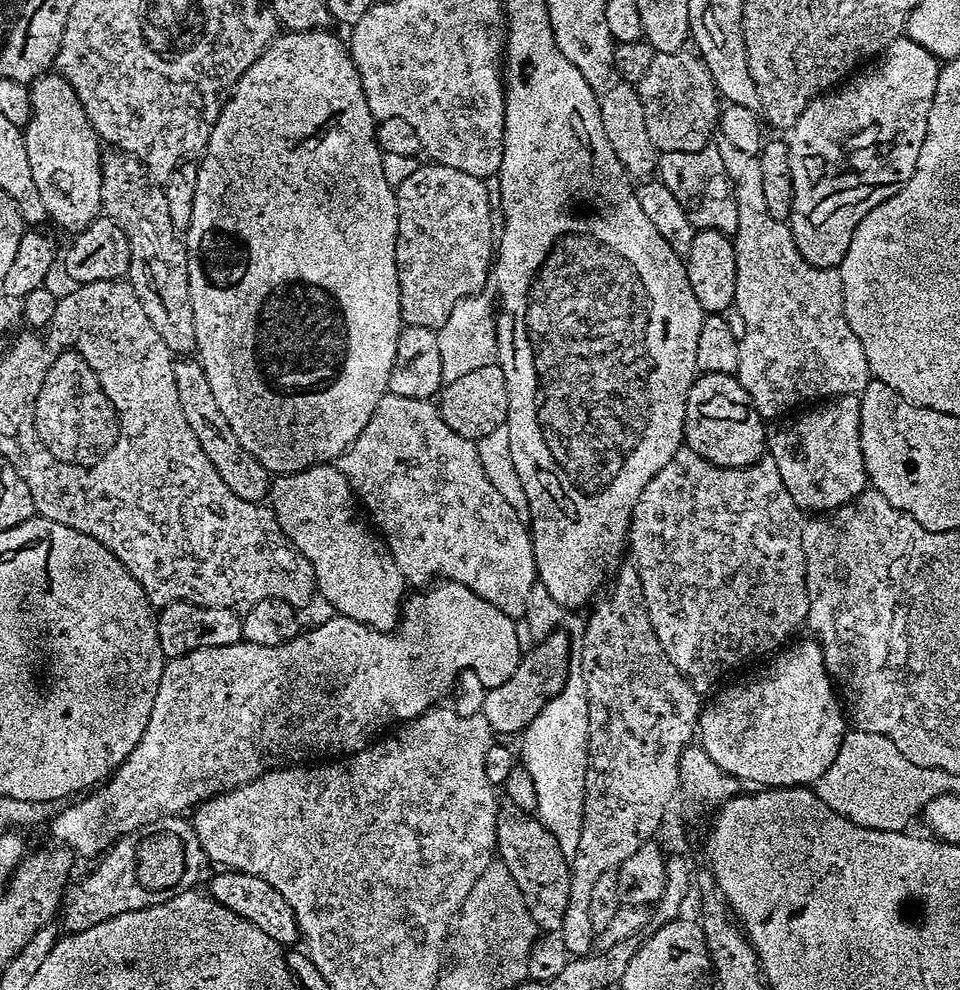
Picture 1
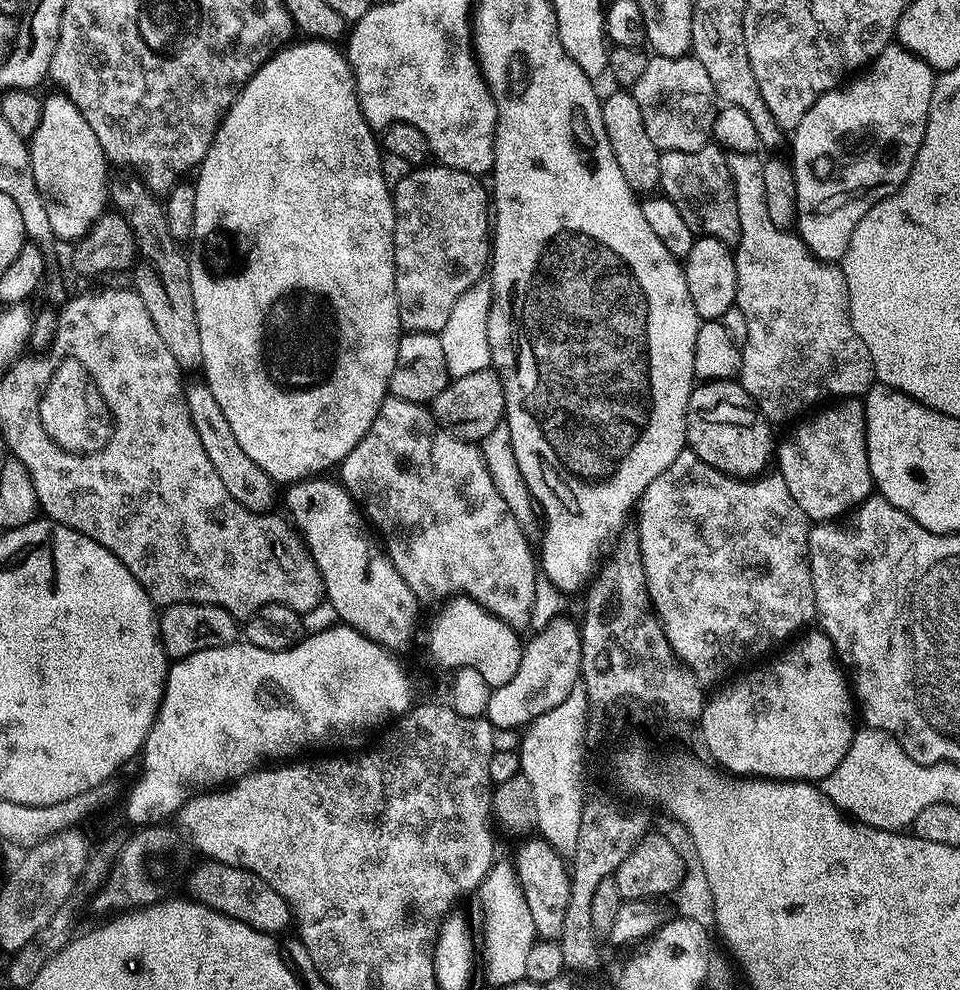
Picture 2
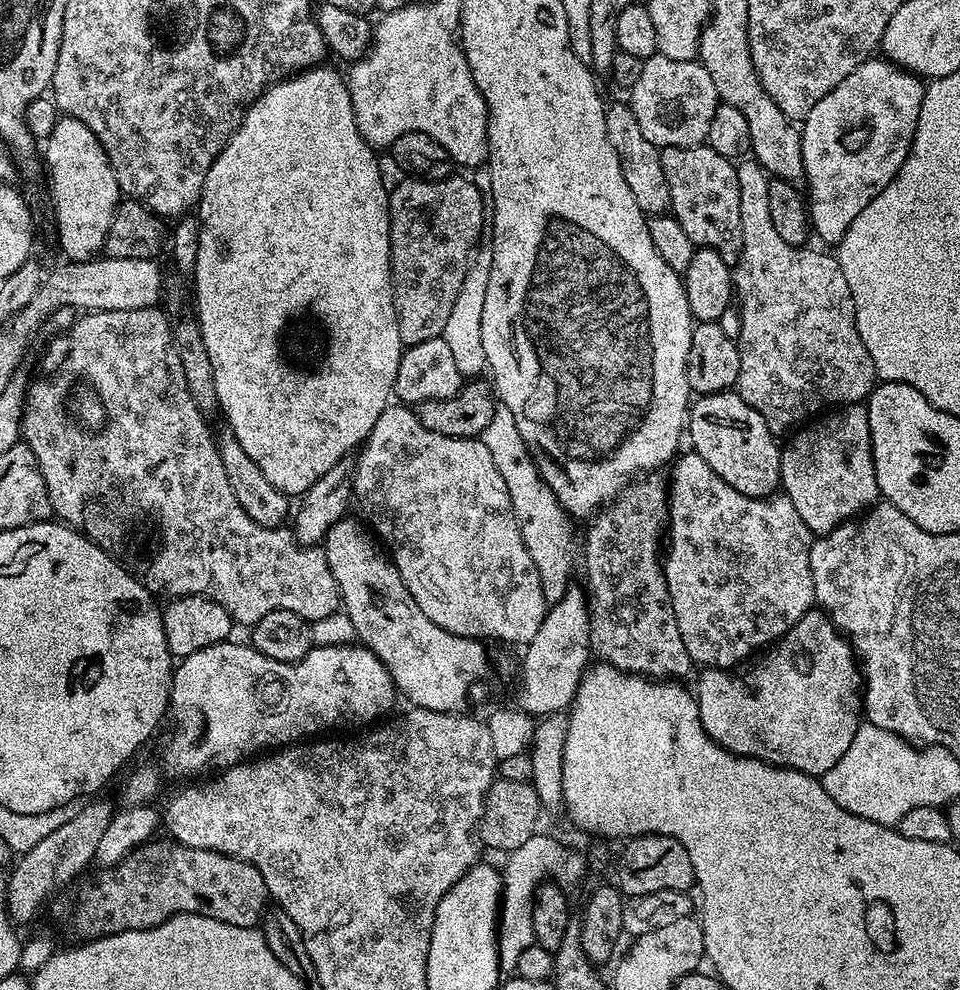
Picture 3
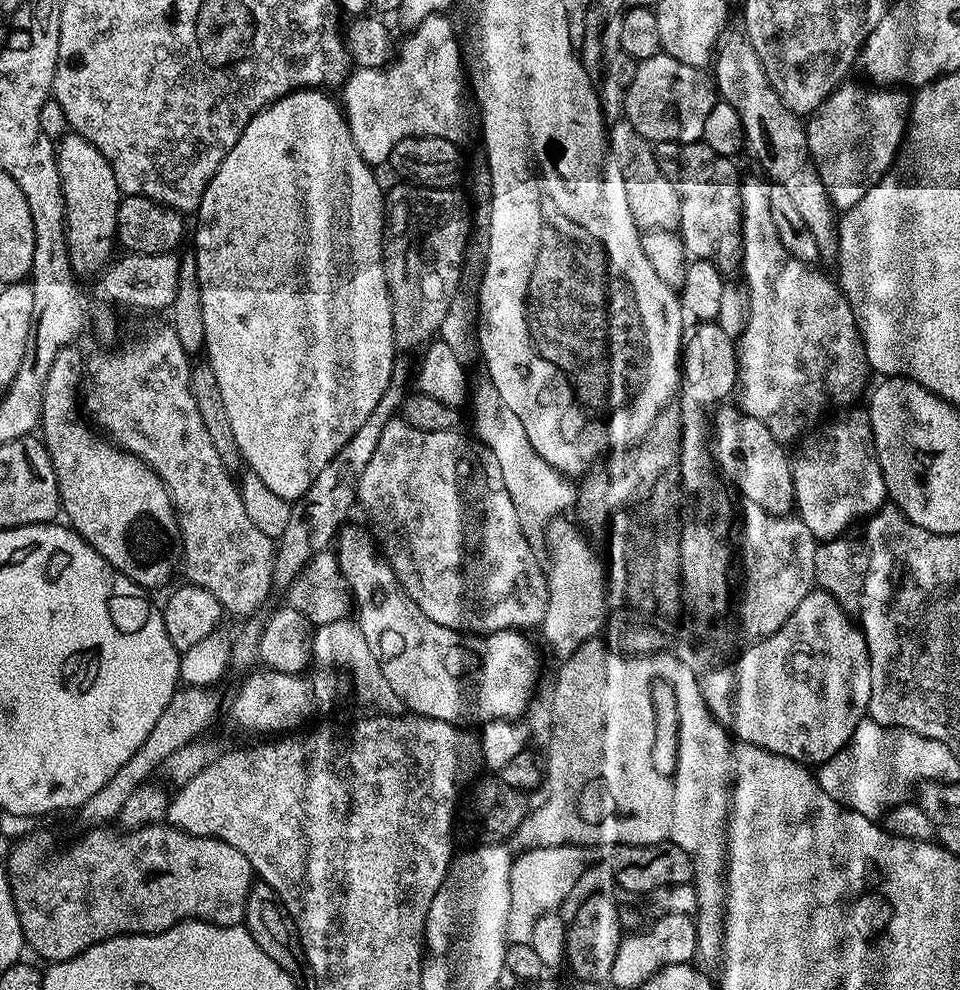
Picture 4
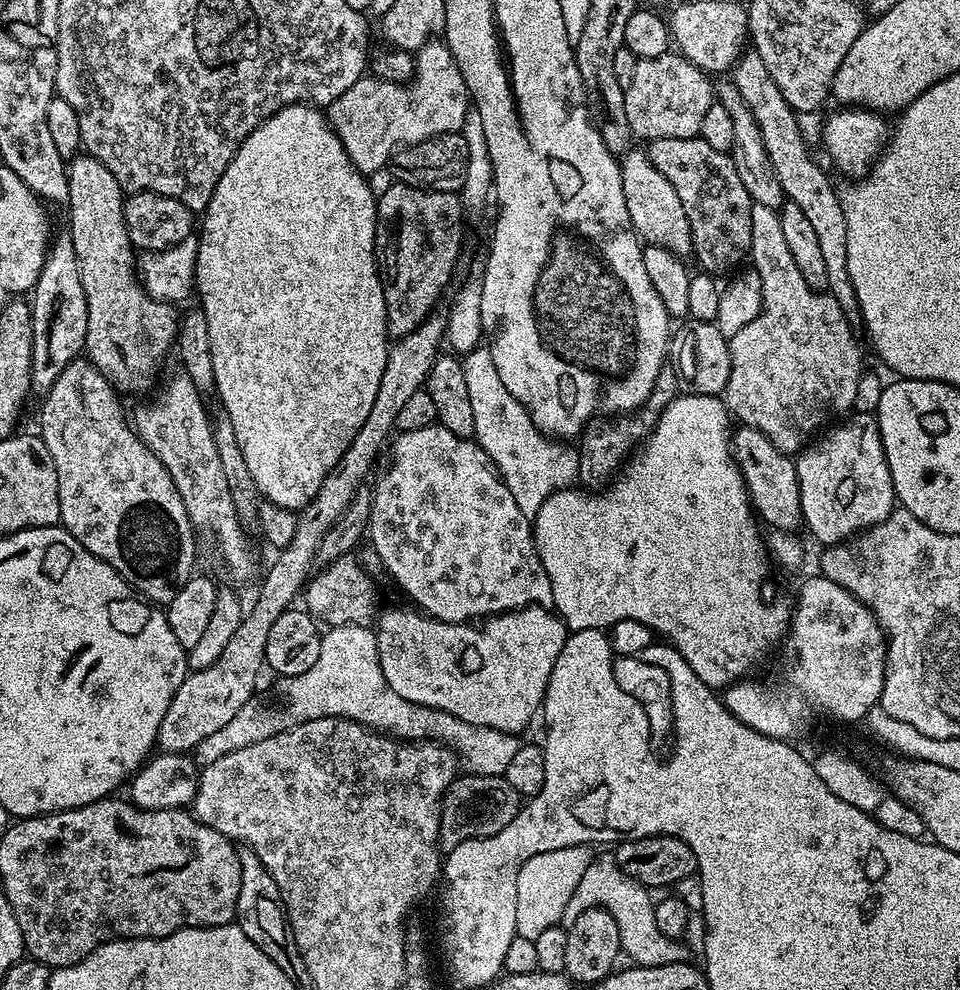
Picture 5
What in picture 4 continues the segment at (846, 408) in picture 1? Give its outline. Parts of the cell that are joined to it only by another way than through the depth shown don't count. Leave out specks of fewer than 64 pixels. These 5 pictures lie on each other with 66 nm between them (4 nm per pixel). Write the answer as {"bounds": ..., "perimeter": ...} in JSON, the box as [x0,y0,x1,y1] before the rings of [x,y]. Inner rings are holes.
{"bounds":[792,406,888,542],"perimeter":[[[852,406],[841,411],[837,416],[840,417],[830,421],[825,428],[817,427],[799,445],[800,453],[792,460],[792,478],[796,495],[795,511],[800,520],[806,522],[806,526],[810,526],[810,534],[814,534],[820,542],[844,535],[857,522],[879,512],[888,500],[886,482],[882,478],[882,470],[876,457],[874,430],[870,426],[867,407]]]}

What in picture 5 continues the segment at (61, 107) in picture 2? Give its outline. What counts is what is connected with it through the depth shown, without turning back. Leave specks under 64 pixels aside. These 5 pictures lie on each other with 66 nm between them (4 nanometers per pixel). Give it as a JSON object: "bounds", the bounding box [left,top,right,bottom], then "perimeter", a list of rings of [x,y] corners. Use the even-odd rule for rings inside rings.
{"bounds":[66,154,181,392],"perimeter":[[[77,154],[67,161],[68,169],[68,199],[66,207],[68,207],[68,224],[72,245],[74,246],[74,254],[78,262],[78,270],[82,274],[82,290],[86,290],[86,342],[84,343],[84,352],[87,359],[91,360],[92,365],[98,369],[105,378],[107,378],[114,389],[124,392],[140,392],[151,386],[156,380],[156,375],[160,372],[160,359],[169,351],[173,351],[177,332],[181,326],[181,313],[176,313],[177,309],[169,304],[166,300],[156,300],[153,296],[148,295],[148,291],[144,289],[144,285],[138,279],[138,256],[134,251],[130,242],[130,234],[126,234],[126,222],[124,221],[124,201],[126,193],[118,186],[118,181],[114,178],[114,174],[110,174],[110,170],[106,170],[106,166],[102,166],[102,162],[98,162],[87,154]]]}

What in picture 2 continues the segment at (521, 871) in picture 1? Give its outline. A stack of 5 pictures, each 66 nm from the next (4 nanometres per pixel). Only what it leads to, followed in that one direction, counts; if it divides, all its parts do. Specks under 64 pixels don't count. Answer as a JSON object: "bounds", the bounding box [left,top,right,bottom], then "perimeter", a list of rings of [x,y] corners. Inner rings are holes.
{"bounds":[514,838,570,941],"perimeter":[[[528,838],[516,852],[514,865],[517,877],[520,879],[522,890],[526,894],[526,906],[530,906],[530,915],[534,918],[534,930],[542,940],[559,941],[562,925],[566,919],[566,906],[570,903],[570,875],[569,865],[565,857],[561,856],[543,838]]]}

